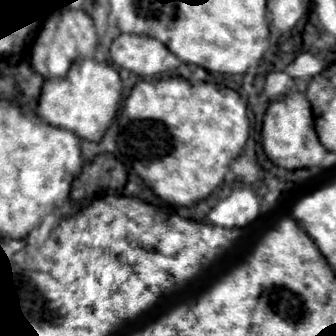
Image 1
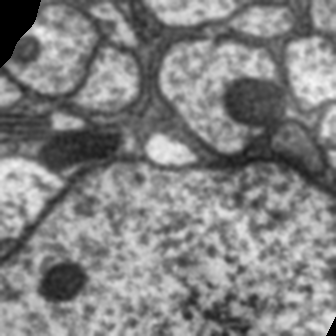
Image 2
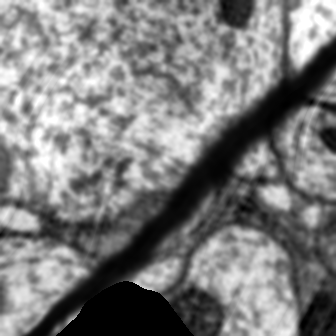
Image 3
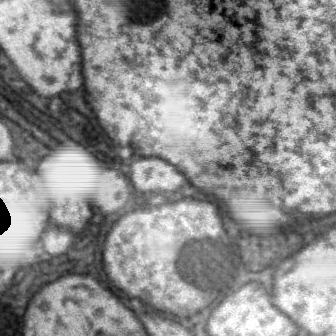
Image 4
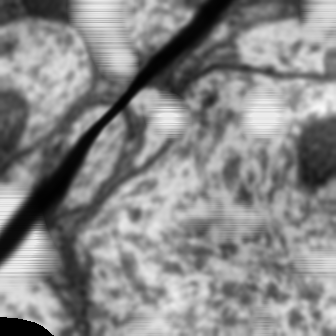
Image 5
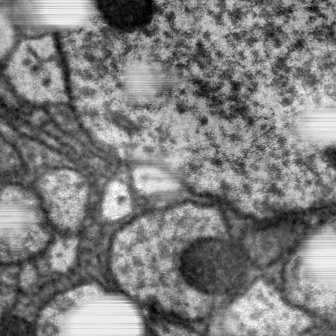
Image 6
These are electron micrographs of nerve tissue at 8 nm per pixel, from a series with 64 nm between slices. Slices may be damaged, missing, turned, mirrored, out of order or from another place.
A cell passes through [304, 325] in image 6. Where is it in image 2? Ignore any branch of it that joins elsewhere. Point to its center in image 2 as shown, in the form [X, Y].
[316, 72]

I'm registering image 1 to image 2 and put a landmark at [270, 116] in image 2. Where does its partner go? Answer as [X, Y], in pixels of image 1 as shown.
[129, 153]

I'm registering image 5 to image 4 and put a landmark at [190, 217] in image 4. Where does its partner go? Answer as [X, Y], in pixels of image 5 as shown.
[88, 177]

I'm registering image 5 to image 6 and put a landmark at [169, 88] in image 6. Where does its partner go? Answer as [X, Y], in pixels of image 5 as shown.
[235, 171]

